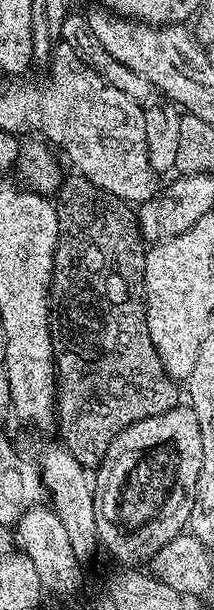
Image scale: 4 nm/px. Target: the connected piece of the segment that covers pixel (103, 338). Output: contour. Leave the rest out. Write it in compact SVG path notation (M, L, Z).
M78 173L68 174L60 183L54 205L59 236L51 274L49 314L57 376L57 432L63 438L62 446L77 461L95 465L121 429L145 417L169 413L169 409L180 406L181 387L165 373L149 337L147 304L143 293L147 253L143 234L139 231L136 208L93 185L93 181Z

